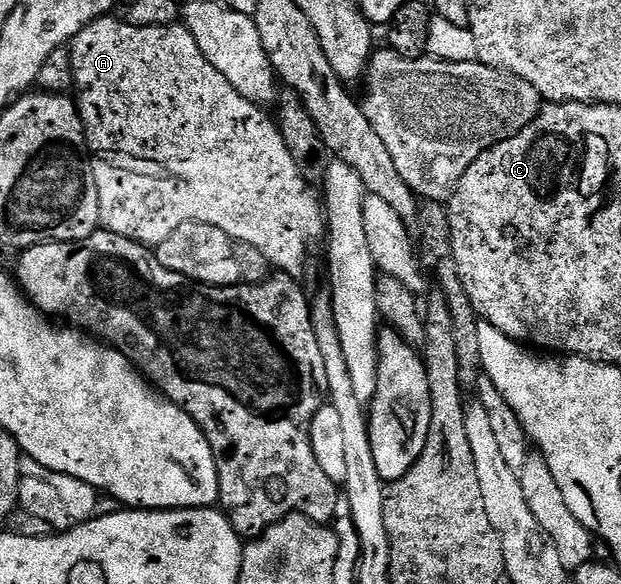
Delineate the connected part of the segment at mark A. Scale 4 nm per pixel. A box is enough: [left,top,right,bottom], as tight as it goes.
[71,16,327,276]

